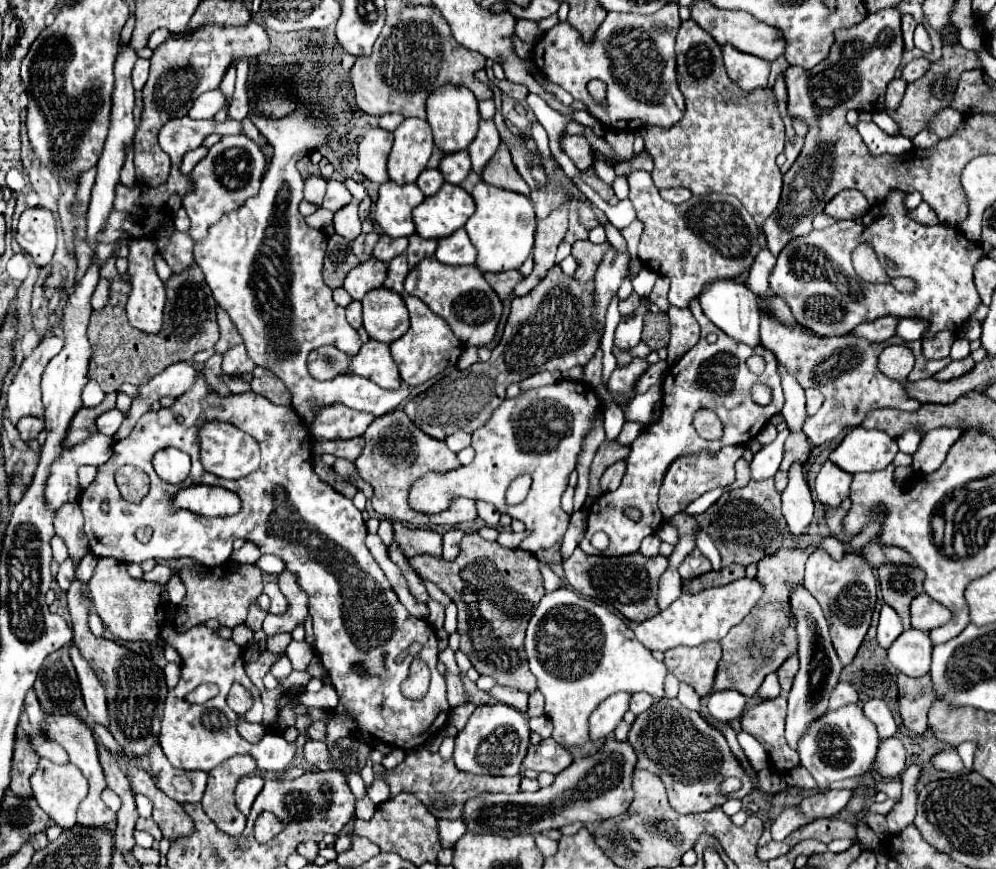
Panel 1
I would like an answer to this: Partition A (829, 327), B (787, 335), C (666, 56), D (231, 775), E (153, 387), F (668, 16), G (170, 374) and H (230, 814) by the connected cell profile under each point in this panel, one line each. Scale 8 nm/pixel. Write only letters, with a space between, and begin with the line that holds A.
A
B
C F
D H
E G

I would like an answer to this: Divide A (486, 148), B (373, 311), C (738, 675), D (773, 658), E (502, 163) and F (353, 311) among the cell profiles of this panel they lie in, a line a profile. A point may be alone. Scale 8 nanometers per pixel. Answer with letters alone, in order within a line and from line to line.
A
B
C D
E
F

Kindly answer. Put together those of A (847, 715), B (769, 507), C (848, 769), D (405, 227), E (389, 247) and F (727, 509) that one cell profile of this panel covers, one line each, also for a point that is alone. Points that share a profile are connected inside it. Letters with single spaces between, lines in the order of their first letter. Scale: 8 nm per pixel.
A C
B F
D
E

